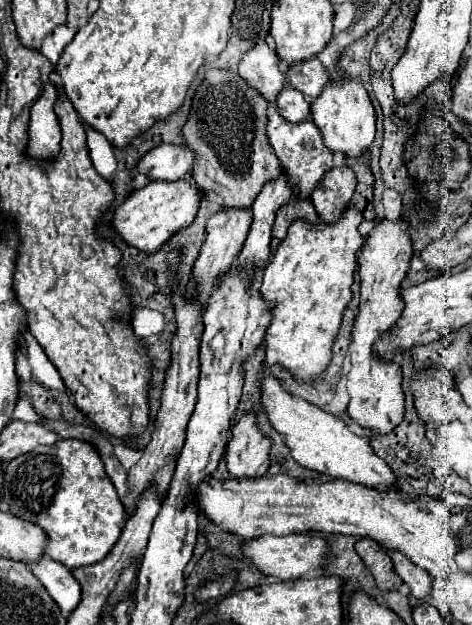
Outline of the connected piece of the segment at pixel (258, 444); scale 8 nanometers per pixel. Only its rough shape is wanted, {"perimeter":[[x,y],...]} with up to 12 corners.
{"perimeter":[[255,412],[231,428],[225,452],[233,478],[259,478],[271,466],[269,436]]}

